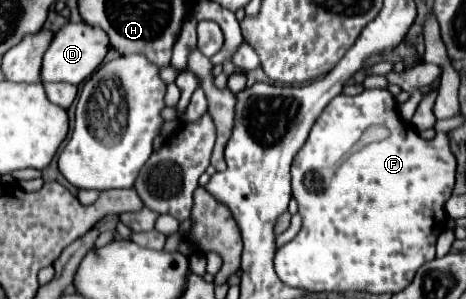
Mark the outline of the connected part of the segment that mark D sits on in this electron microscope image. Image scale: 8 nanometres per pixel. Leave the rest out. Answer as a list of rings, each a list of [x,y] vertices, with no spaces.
[[[67,23],[61,31],[53,37],[41,65],[41,83],[83,83],[105,59],[109,51],[109,39],[105,37],[103,29],[93,29],[85,23]]]

